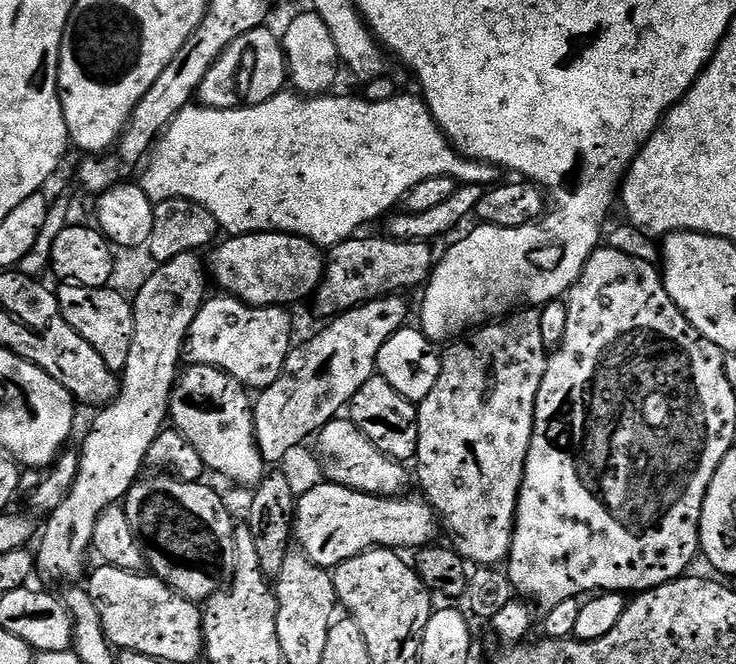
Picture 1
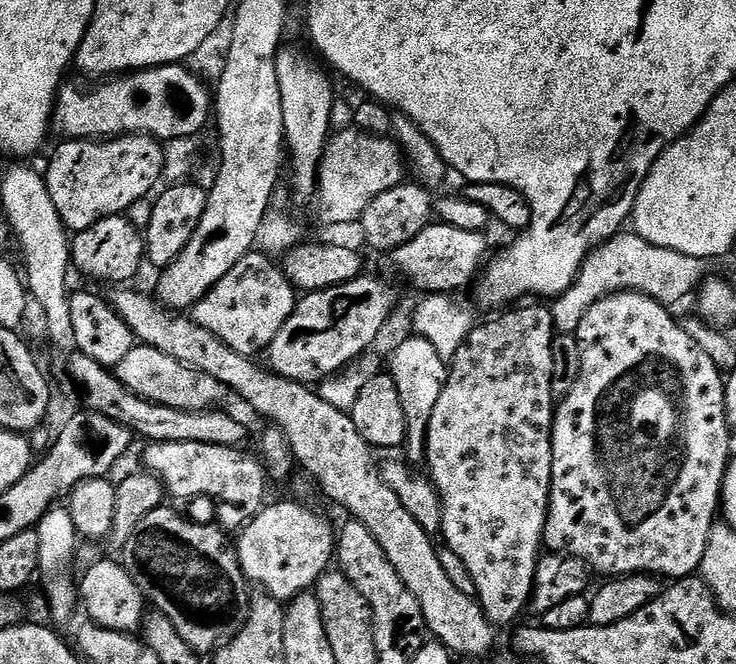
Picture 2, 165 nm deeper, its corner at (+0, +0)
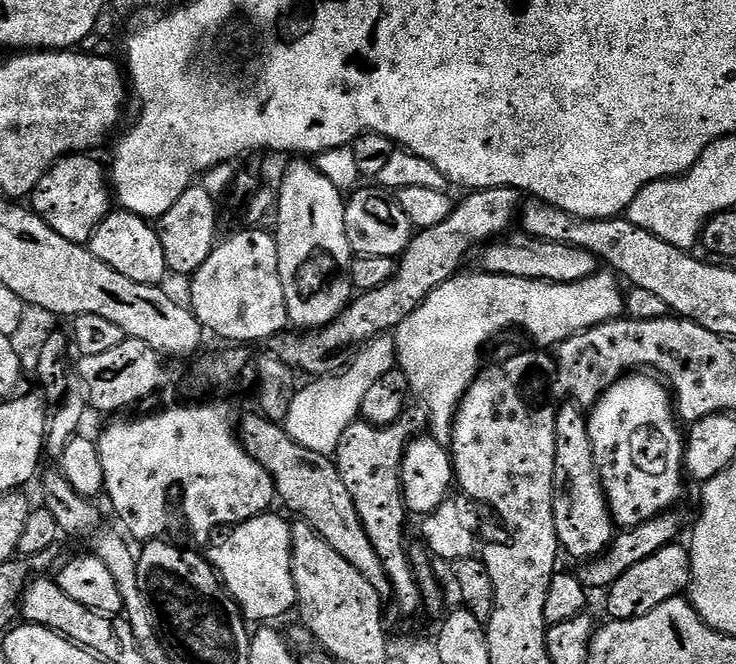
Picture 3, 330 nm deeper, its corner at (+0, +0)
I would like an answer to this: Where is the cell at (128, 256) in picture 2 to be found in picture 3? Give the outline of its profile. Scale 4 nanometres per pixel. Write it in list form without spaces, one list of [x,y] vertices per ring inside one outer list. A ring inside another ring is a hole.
[[[109,211],[94,230],[86,247],[92,251],[94,258],[106,262],[110,270],[118,270],[118,274],[126,274],[126,278],[131,278],[134,282],[160,286],[165,283],[164,276],[169,275],[166,258],[162,255],[162,242],[158,242],[155,227],[141,213]]]

